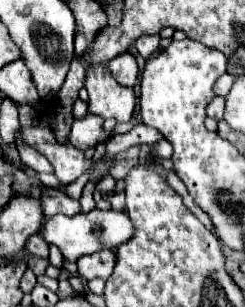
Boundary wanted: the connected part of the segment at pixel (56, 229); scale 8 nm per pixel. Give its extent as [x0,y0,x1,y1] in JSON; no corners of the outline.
[42,208,134,262]

